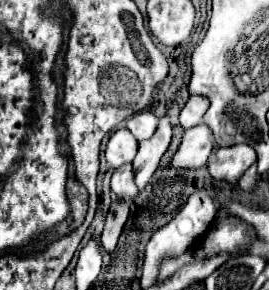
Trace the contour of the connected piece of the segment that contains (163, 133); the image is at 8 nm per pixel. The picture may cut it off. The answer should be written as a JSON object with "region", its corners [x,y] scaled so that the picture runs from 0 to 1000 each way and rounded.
{"region":[[[610,400],[610,407],[595,407],[580,462],[558,483],[520,490],[513,531],[506,531],[498,559],[491,559],[498,628],[506,628],[513,655],[543,648],[565,600],[595,572],[595,552],[602,552],[602,538],[617,531],[617,517],[632,503],[632,476],[639,476],[639,434],[632,434],[625,400]]]}

